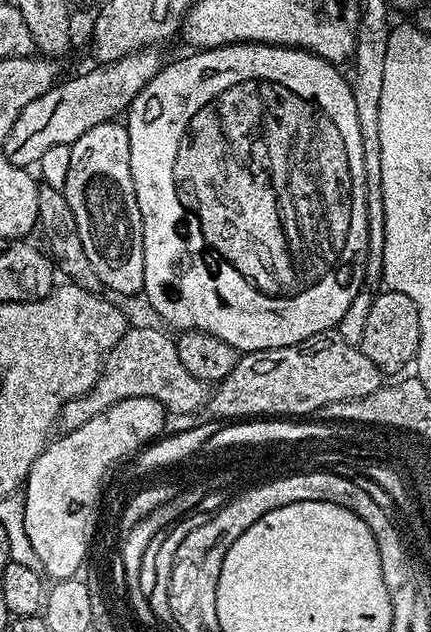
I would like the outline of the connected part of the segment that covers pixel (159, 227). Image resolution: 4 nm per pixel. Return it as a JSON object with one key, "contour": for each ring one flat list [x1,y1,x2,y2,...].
{"contour":[[248,43,245,45,222,45,219,49,200,49,191,51,188,57,175,61,172,65,164,64,141,87,141,91,132,99,130,107,125,110,125,124,129,131,129,167,133,175,133,191,137,195,137,207,141,211,143,224,143,254,145,255,145,279,143,280,142,296,147,297,151,309,164,321,164,326,175,331,196,329,209,335,217,335,225,343,238,349,240,354,256,353,277,347,289,347,301,343,318,333,326,333,338,326,341,315,349,308,349,303,357,299,365,285,365,266,367,264,367,212,365,211,365,159,361,159,361,130,357,128,357,107,353,104,351,82,339,74,338,64,321,59,316,53,304,49,291,49,287,45,260,45]]}

